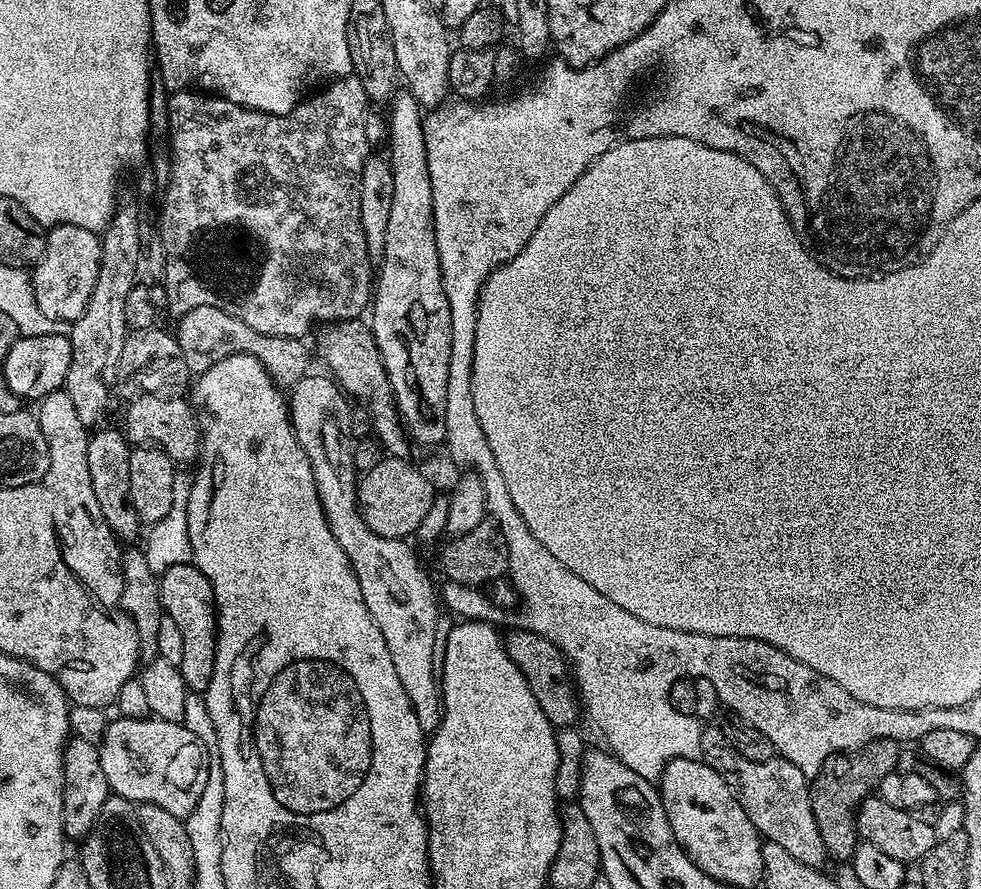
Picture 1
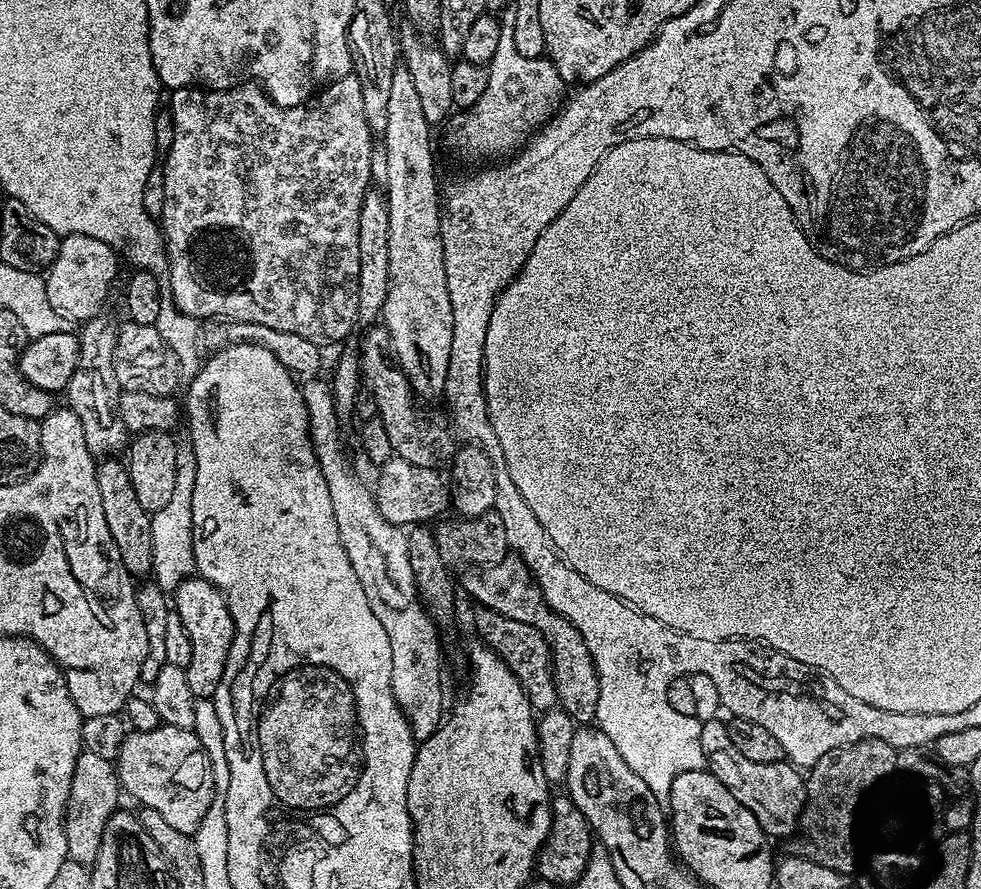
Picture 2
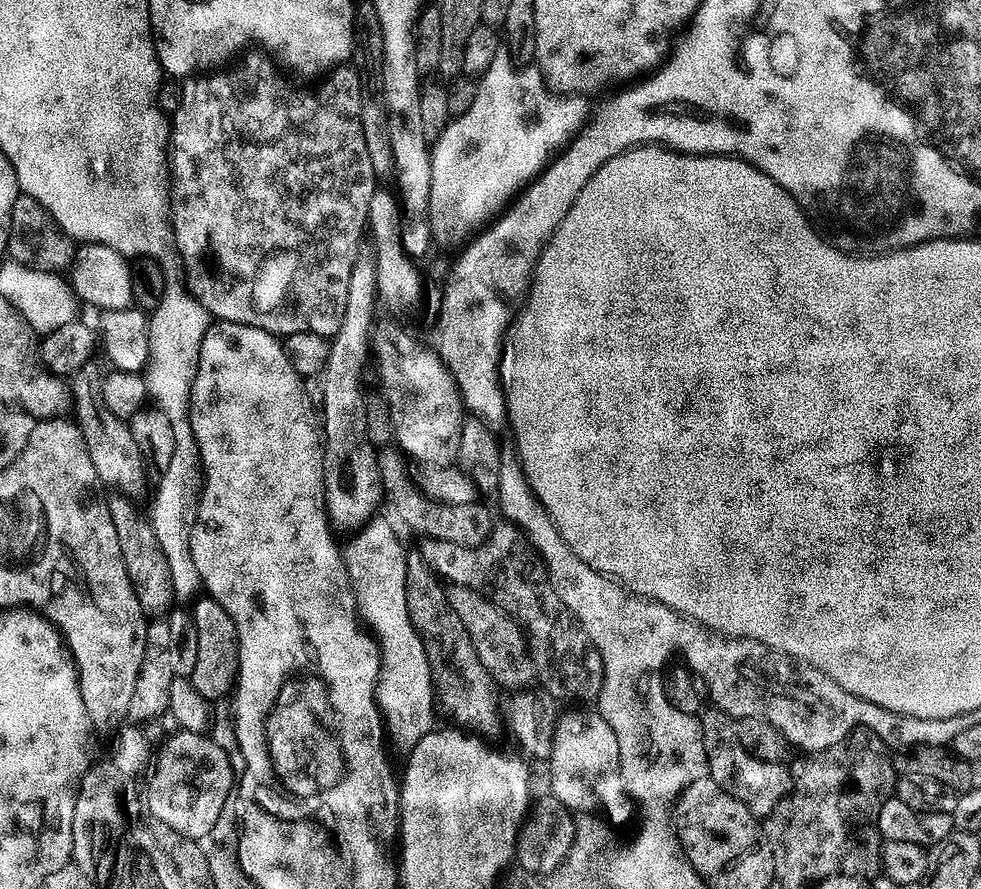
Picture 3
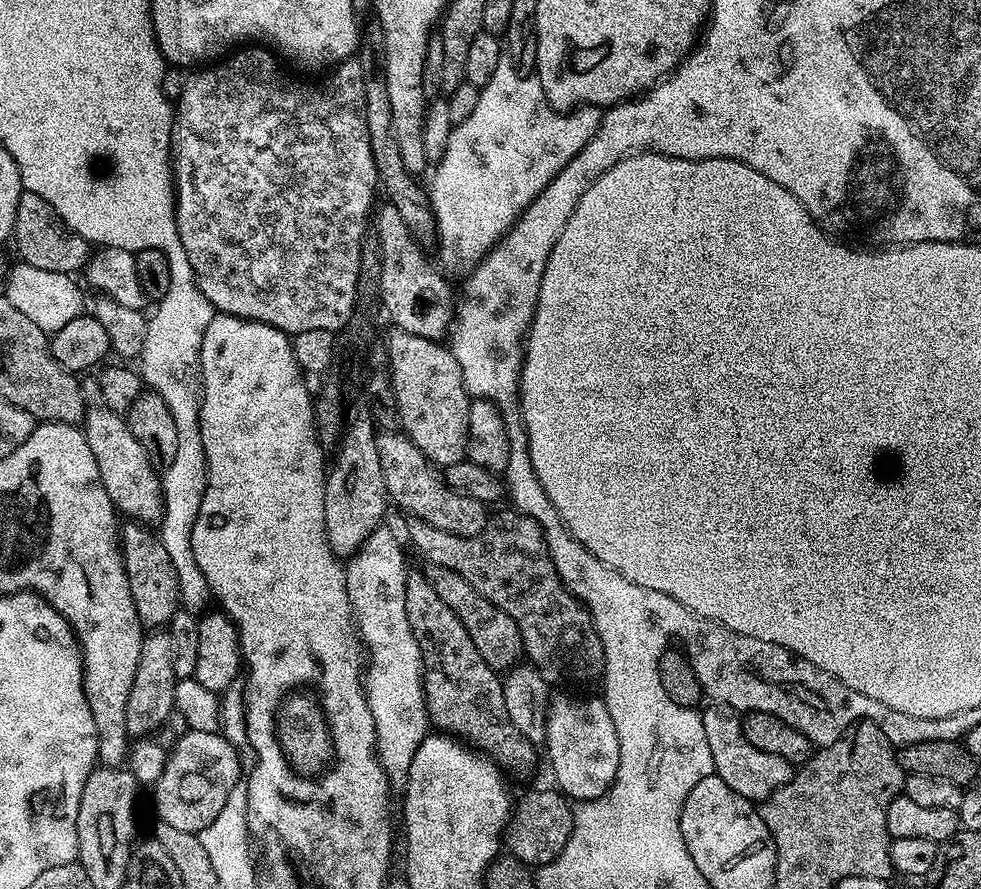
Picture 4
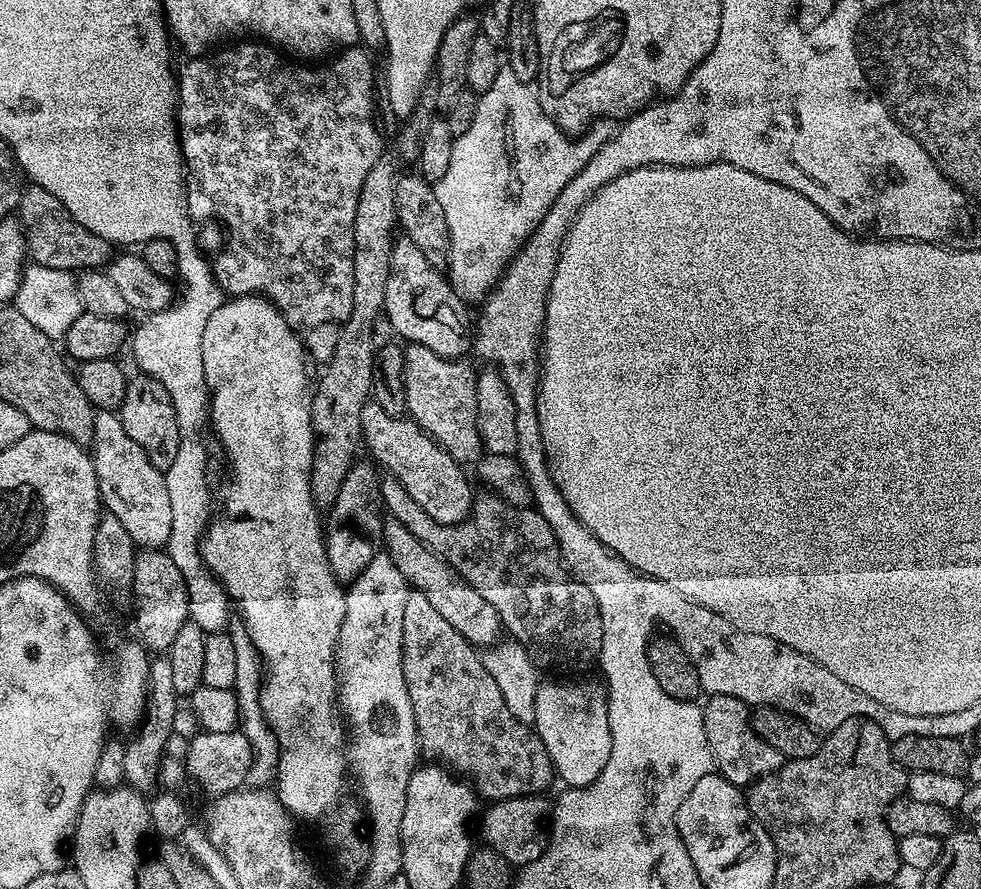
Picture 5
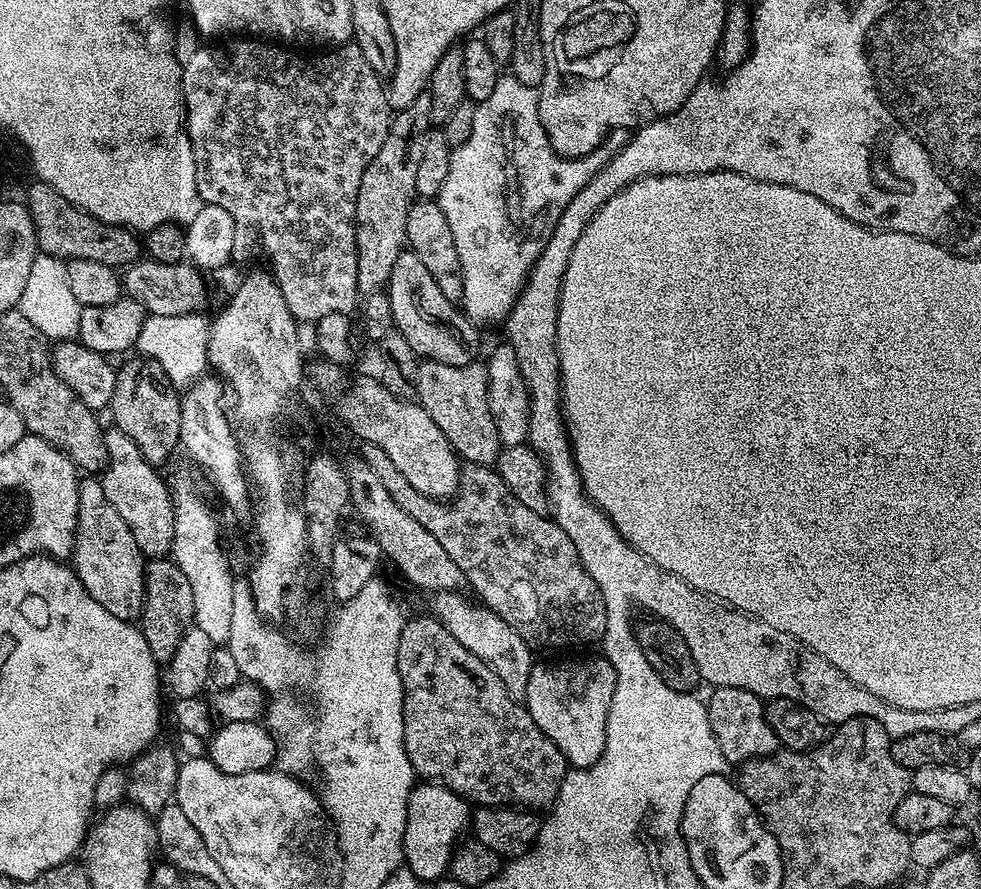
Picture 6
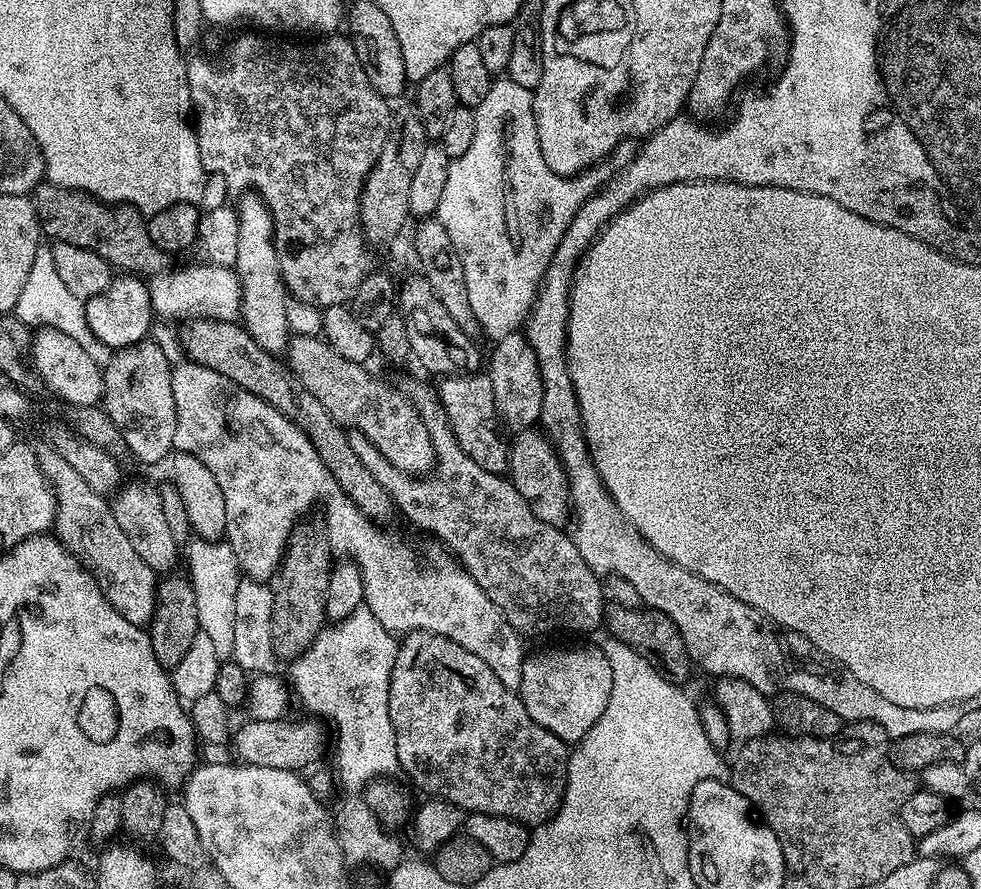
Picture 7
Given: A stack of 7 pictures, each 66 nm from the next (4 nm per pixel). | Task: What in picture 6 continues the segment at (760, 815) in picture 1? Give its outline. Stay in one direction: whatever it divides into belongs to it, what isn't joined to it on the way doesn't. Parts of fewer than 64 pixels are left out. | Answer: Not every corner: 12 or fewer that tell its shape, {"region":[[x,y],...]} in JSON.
{"region":[[738,686],[712,688],[706,715],[733,766],[781,747],[765,701]]}

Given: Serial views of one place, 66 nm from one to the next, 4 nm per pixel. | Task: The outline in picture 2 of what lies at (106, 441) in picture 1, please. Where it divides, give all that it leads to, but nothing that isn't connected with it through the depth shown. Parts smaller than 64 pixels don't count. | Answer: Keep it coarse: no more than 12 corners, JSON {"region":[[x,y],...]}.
{"region":[[127,463],[96,465],[102,515],[129,576],[152,571],[152,518]]}

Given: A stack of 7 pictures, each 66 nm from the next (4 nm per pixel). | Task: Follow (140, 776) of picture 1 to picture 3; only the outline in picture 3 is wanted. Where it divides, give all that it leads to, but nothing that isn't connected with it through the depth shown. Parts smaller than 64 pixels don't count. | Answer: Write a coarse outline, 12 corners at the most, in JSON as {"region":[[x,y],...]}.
{"region":[[173,731],[150,764],[148,816],[207,838],[234,792],[207,735]]}

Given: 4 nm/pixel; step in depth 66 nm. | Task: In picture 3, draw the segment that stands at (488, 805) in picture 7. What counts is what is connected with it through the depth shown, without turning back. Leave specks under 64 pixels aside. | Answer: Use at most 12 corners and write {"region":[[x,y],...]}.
{"region":[[418,550],[406,606],[443,711],[460,726],[496,712],[494,681],[445,581]]}

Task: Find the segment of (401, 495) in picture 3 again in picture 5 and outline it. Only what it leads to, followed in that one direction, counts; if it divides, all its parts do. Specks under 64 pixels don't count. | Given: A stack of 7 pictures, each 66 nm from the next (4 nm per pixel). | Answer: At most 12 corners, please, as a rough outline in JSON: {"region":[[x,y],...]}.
{"region":[[364,405],[363,443],[439,524],[474,512],[455,460],[407,415]]}

